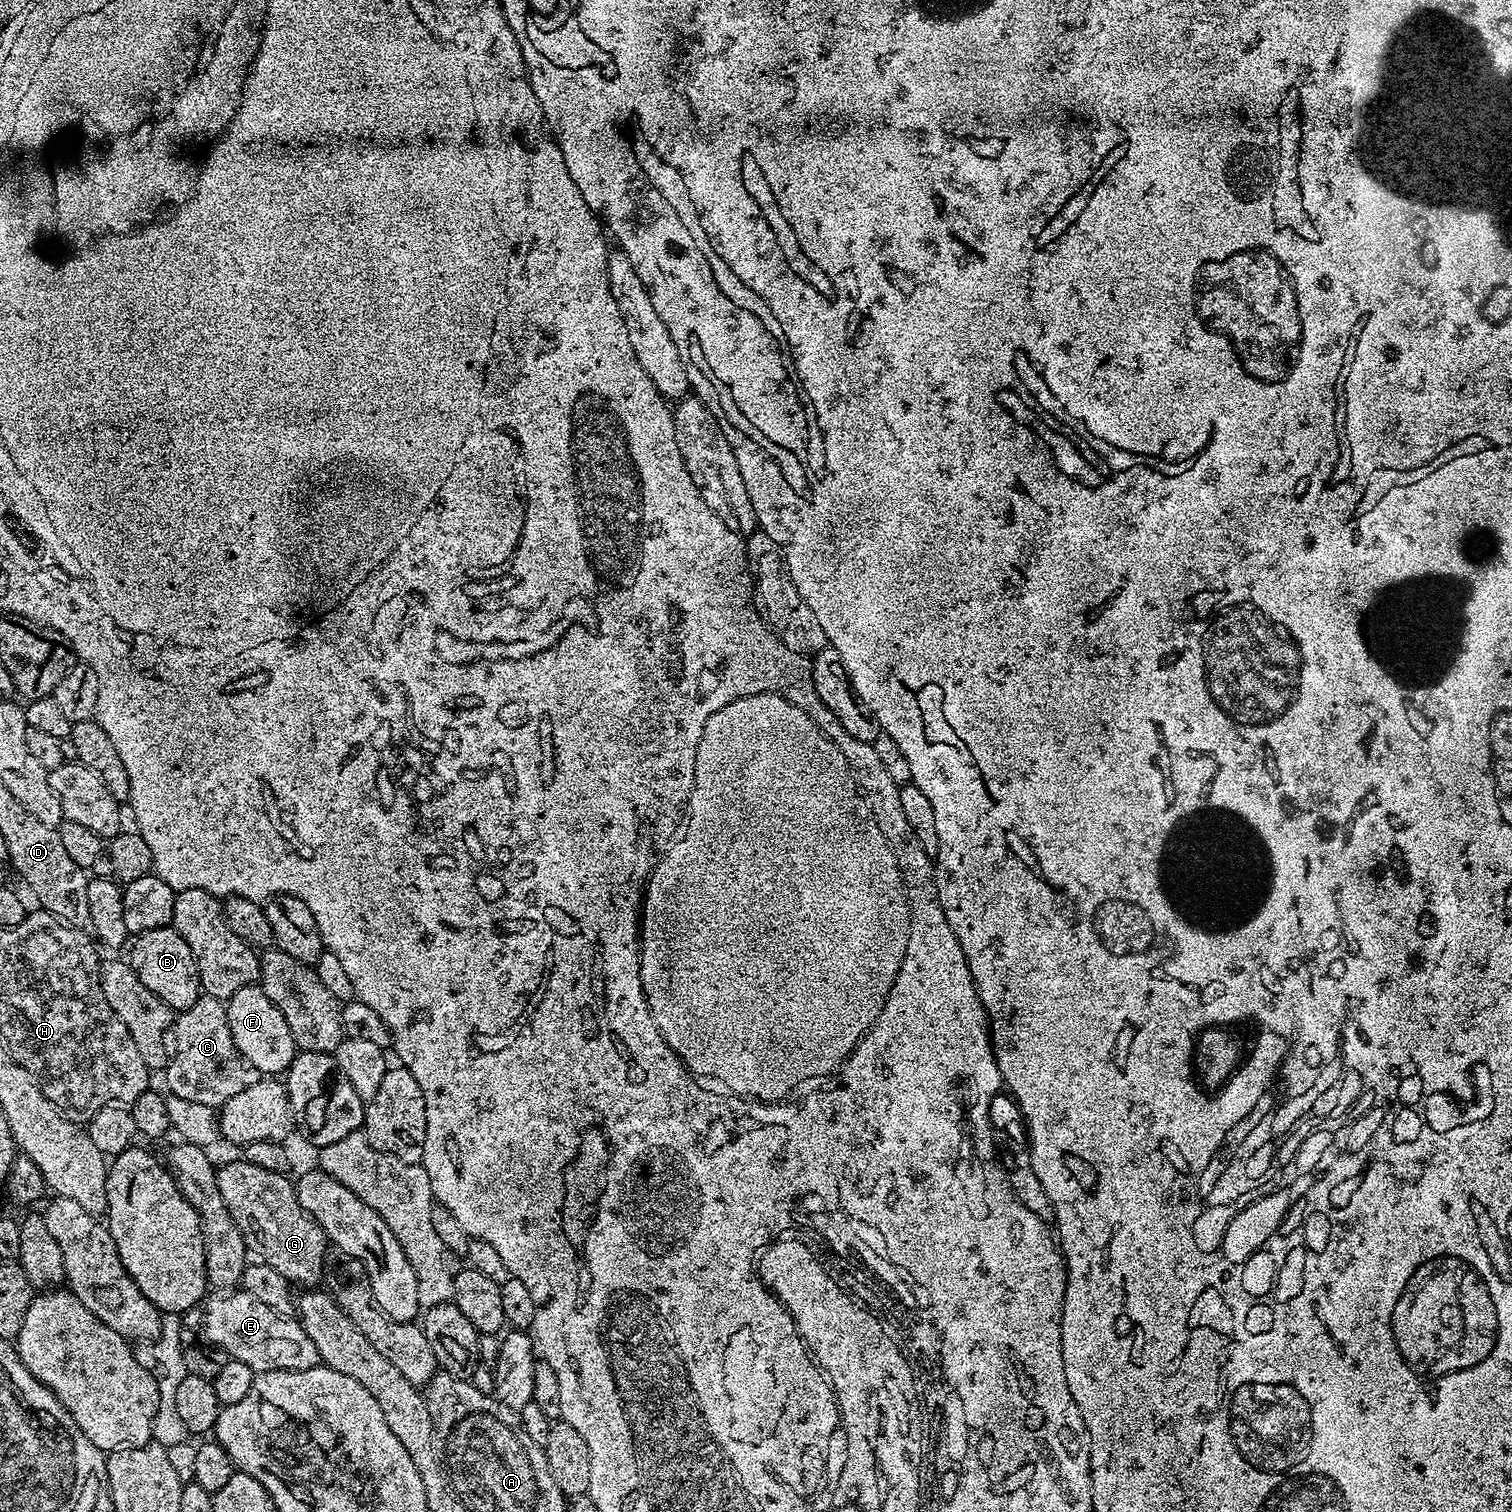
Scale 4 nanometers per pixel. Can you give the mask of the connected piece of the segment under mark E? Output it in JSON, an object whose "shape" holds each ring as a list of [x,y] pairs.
{"shape":[[[228,1290],[212,1295],[207,1297],[202,1308],[204,1334],[209,1344],[221,1348],[229,1358],[246,1362],[254,1373],[272,1372],[275,1368],[291,1372],[310,1370],[320,1364],[318,1346],[314,1346],[299,1319],[270,1310],[270,1306],[258,1302],[254,1294],[243,1290]]]}

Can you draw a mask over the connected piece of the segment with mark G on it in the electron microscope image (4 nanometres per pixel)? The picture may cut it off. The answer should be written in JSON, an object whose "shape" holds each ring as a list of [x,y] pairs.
{"shape":[[[243,1158],[219,1165],[216,1177],[222,1202],[226,1202],[226,1210],[230,1210],[230,1218],[234,1218],[249,1253],[259,1263],[274,1266],[293,1286],[319,1285],[316,1283],[324,1276],[324,1259],[328,1256],[330,1241],[310,1210],[298,1202],[295,1183],[288,1181],[285,1174],[262,1170]]]}

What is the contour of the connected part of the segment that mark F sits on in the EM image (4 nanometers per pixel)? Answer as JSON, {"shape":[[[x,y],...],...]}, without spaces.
{"shape":[[[259,983],[242,986],[238,994],[228,999],[226,1022],[230,1022],[230,1035],[234,1038],[234,1046],[242,1050],[242,1058],[246,1058],[246,1062],[250,1062],[262,1074],[287,1073],[298,1051],[294,1034],[290,1034],[290,1026],[286,1026],[282,1010],[278,1010],[278,1006],[274,1006],[274,1002],[266,998]]]}

